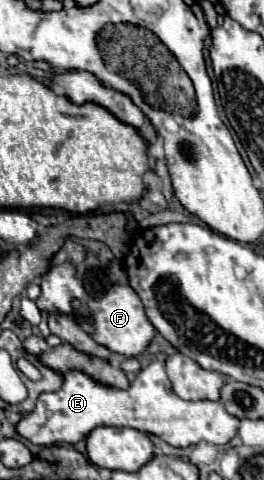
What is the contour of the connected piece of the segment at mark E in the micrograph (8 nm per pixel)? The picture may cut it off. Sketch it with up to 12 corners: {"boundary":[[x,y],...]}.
{"boundary":[[154,361],[128,389],[72,369],[16,423],[34,445],[132,427],[228,445],[240,419],[180,399]]}

